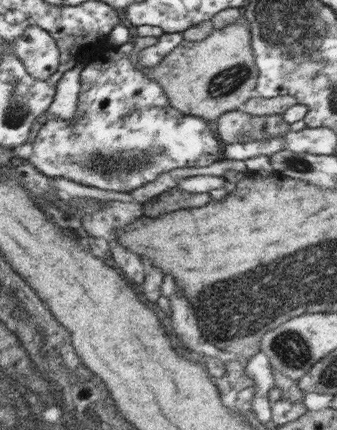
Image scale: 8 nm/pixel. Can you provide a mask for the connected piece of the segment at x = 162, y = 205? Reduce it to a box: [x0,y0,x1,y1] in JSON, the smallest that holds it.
[142,188,211,217]

